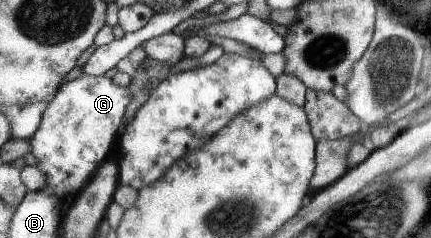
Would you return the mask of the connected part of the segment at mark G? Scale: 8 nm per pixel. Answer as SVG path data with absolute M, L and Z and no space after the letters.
M82 74L78 78L68 81L60 87L54 98L50 99L42 116L38 128L30 137L31 153L36 157L34 166L46 176L44 189L56 193L68 205L77 192L95 174L100 163L106 161L106 156L112 146L112 138L120 128L120 120L124 116L124 108L128 104L128 87L115 86L105 74L95 76Z

